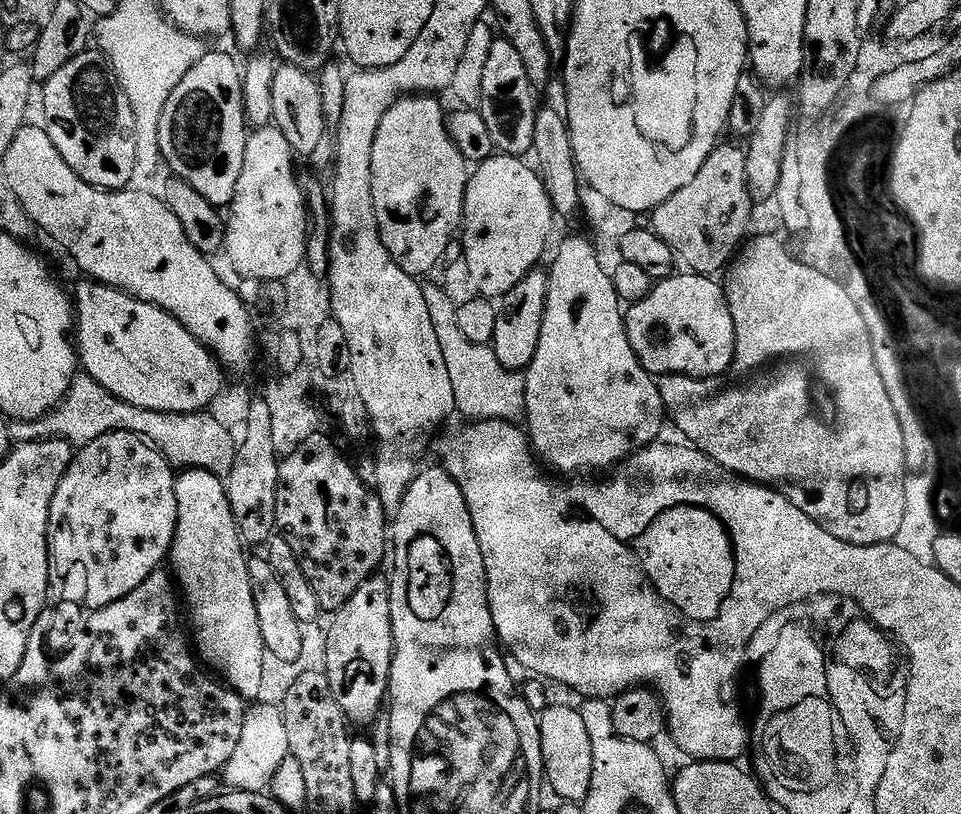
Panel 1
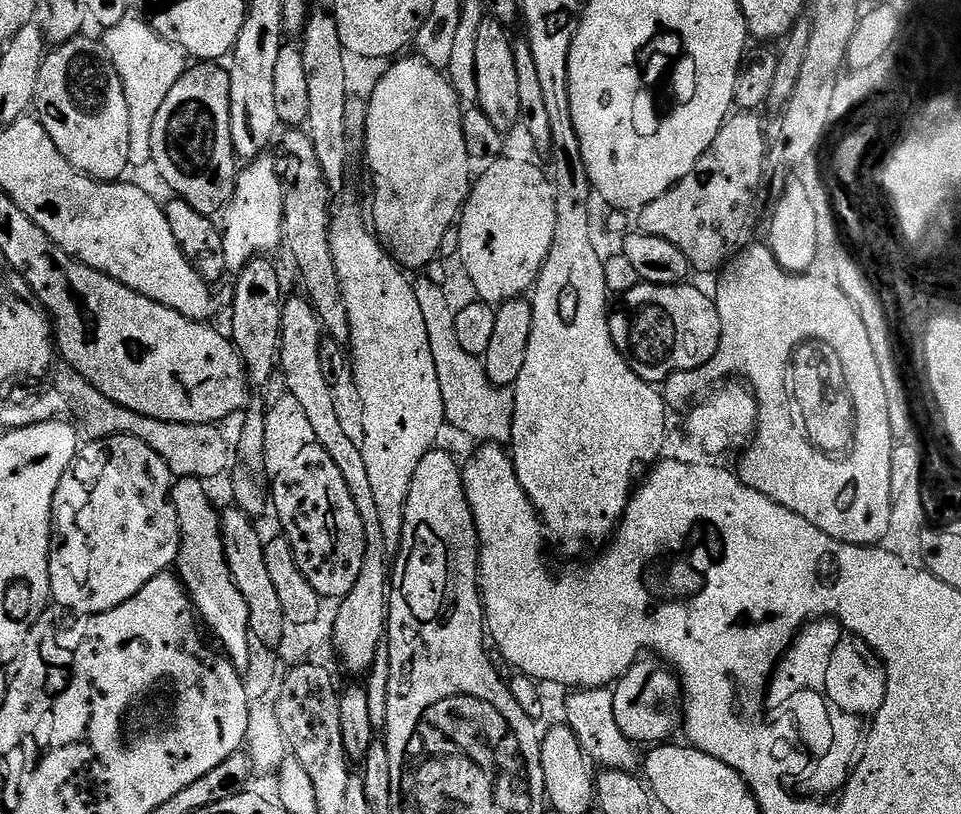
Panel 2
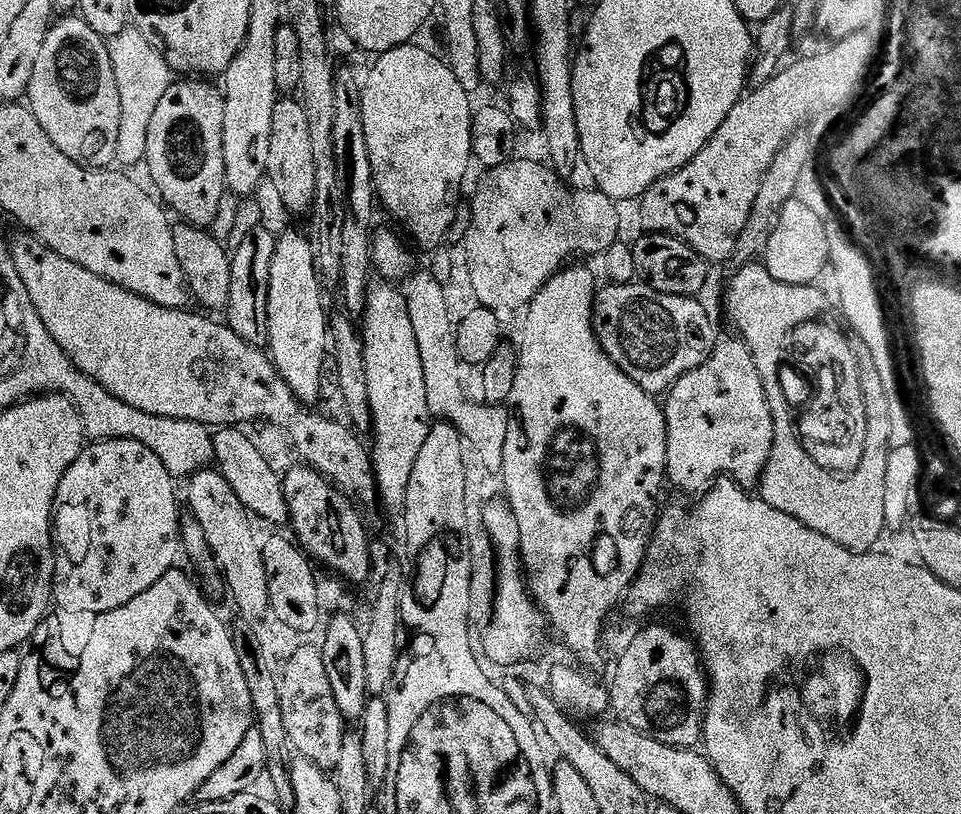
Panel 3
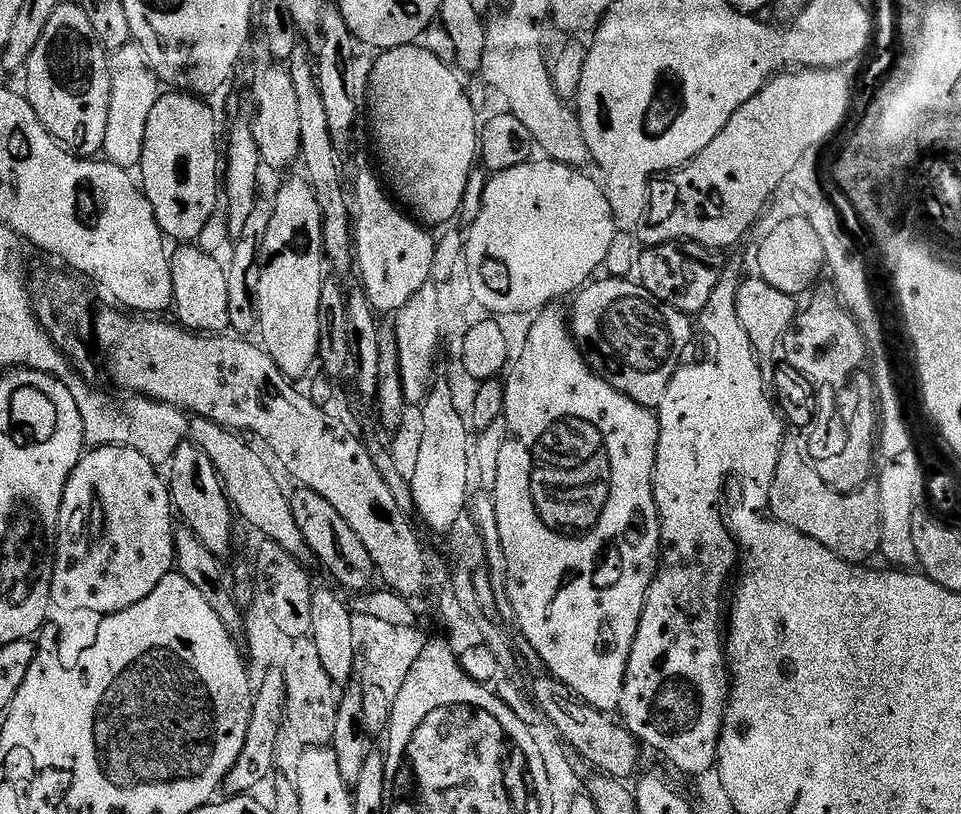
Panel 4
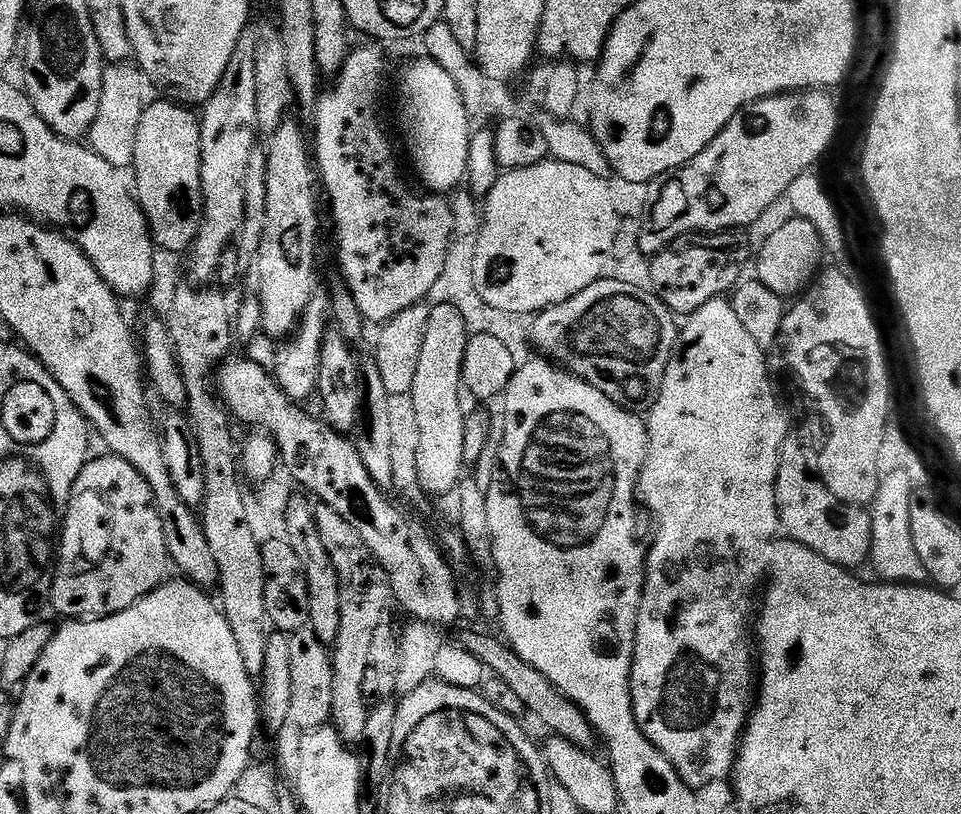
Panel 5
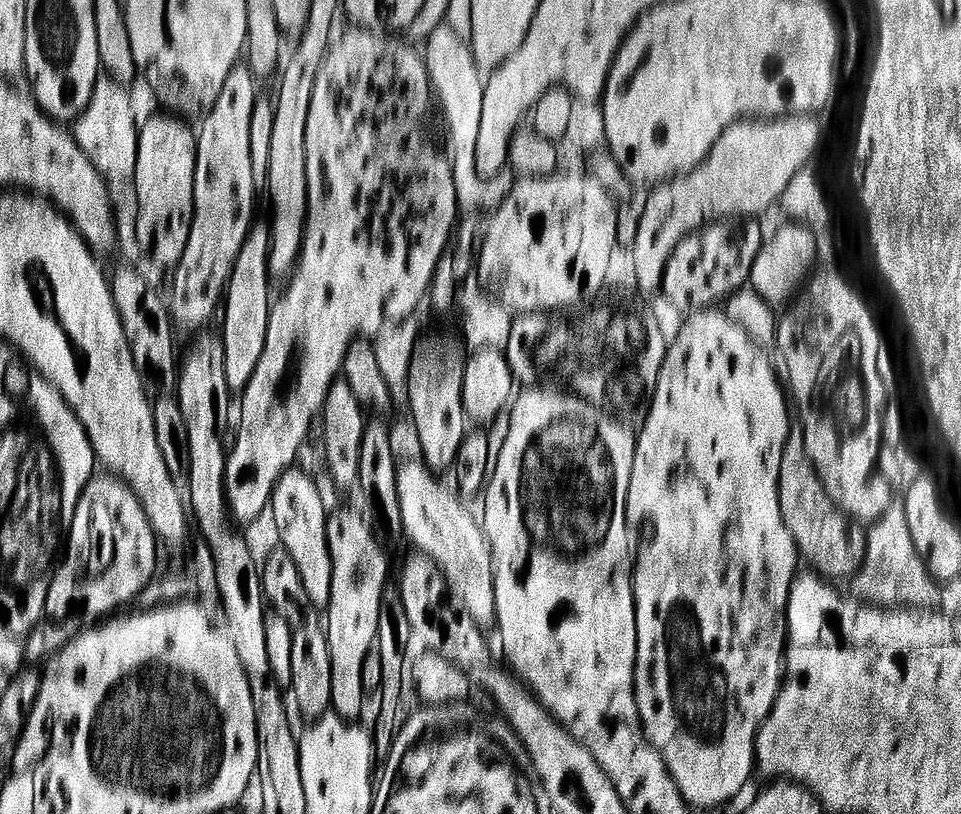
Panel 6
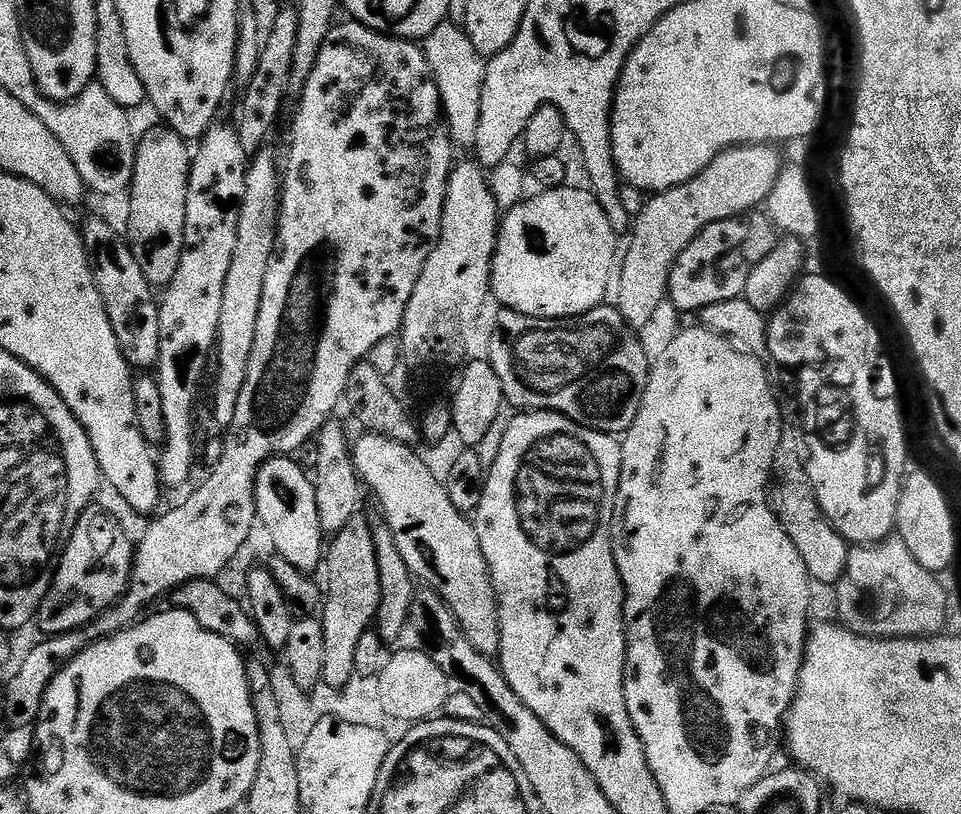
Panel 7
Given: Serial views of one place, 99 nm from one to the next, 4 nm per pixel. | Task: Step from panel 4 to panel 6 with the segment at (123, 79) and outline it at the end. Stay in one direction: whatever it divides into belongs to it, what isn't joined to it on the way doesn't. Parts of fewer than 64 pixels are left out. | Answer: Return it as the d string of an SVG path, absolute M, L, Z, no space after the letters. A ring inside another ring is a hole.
M104 78L97 83L96 92L92 96L92 101L84 115L75 121L74 139L80 148L90 158L90 162L96 167L97 172L104 177L109 185L124 184L135 181L136 167L138 166L138 146L140 145L140 128L138 120L136 124L136 112L132 109L132 100L127 96L125 89L115 80Z

